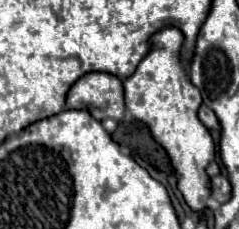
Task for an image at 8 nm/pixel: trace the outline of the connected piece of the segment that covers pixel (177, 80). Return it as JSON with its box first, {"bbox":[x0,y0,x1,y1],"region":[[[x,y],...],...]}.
{"bbox":[123,27,215,213],"region":[[[167,27],[155,33],[151,45],[153,49],[139,63],[137,71],[123,81],[125,107],[131,111],[135,119],[149,125],[155,141],[163,145],[175,167],[175,173],[179,175],[179,191],[183,193],[187,205],[193,211],[201,213],[211,195],[205,167],[209,165],[209,161],[215,159],[215,143],[209,131],[205,129],[205,125],[197,117],[201,105],[201,93],[189,81],[187,65],[179,55],[183,45],[183,33],[179,29]]]}

